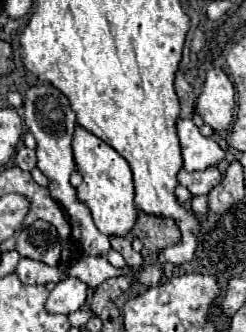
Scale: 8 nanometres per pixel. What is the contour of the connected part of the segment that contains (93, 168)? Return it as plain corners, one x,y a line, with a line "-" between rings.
83,126
75,128
73,154
75,154
77,170
83,174
83,182
79,184
77,192
79,198
89,206
95,226
99,228
99,232
107,236
127,236
139,214
133,202
135,198
133,176
127,160
119,152
115,152
107,142
103,142

